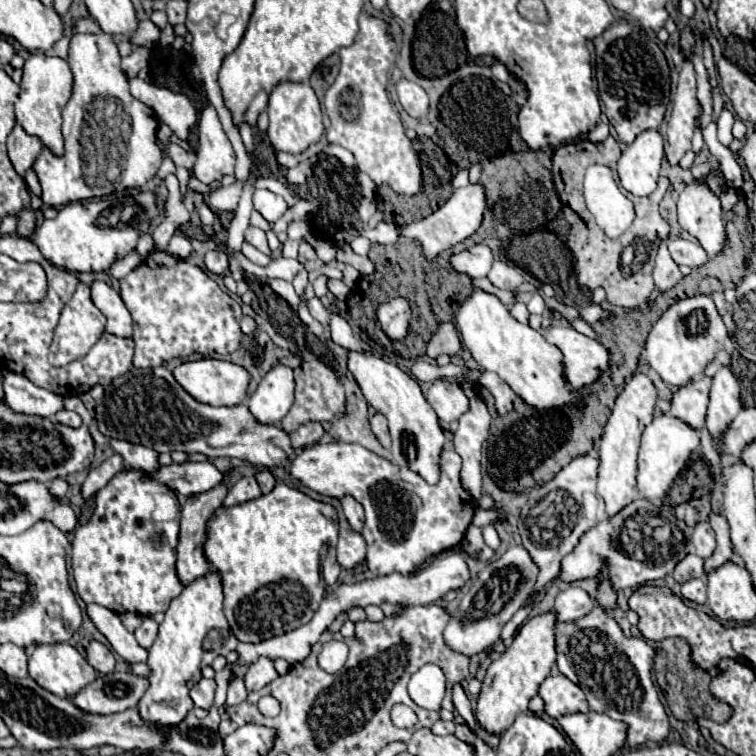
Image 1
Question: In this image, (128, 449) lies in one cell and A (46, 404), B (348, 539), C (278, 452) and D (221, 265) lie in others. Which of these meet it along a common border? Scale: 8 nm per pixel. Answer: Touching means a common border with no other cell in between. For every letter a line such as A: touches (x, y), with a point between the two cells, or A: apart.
A: apart
B: apart
C: touches (135, 443)
D: apart

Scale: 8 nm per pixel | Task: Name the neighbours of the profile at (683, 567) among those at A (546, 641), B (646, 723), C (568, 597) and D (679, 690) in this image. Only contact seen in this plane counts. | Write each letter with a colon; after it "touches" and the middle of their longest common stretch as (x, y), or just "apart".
A: apart
B: apart
C: apart
D: apart

